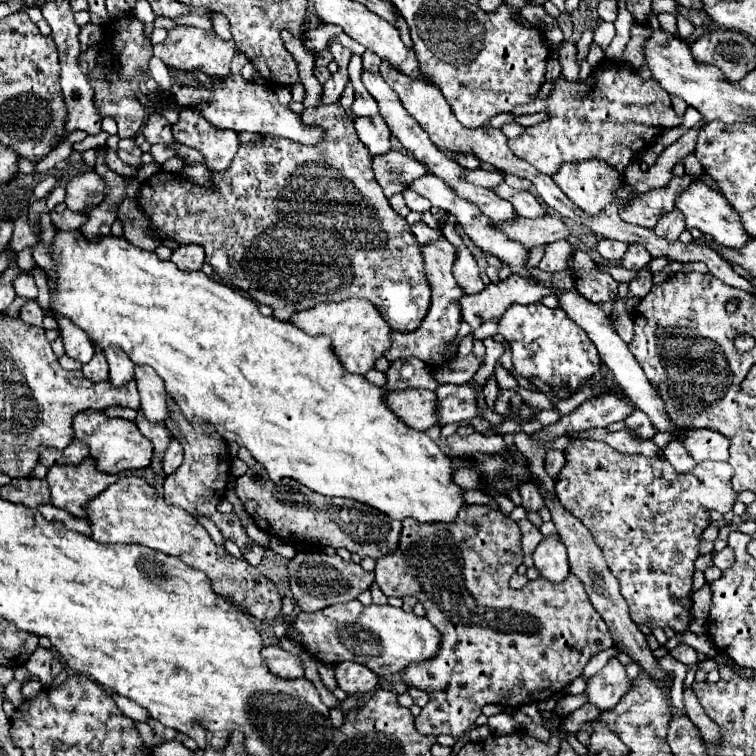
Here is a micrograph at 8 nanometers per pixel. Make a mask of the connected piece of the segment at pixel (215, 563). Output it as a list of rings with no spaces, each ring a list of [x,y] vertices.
[[[126,476],[106,488],[88,506],[88,520],[92,526],[92,538],[102,544],[142,544],[164,554],[172,554],[192,568],[202,570],[214,584],[214,590],[236,606],[242,606],[250,616],[272,622],[280,616],[282,596],[272,580],[260,574],[242,558],[234,558],[224,548],[216,546],[198,520],[182,508],[170,506],[158,494],[158,490],[144,478]]]

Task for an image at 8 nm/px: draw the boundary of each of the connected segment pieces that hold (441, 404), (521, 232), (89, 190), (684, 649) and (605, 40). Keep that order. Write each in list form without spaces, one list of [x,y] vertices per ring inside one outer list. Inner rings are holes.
[[[440,384],[436,394],[438,394],[438,414],[442,426],[474,418],[478,414],[476,392],[468,384],[462,386]]]
[[[552,214],[534,218],[534,220],[520,218],[520,220],[514,220],[512,224],[502,224],[498,228],[502,228],[508,234],[508,238],[522,242],[528,250],[534,246],[544,246],[570,236],[570,230],[562,222],[562,218]]]
[[[94,172],[76,174],[66,186],[66,206],[72,212],[82,212],[90,206],[98,206],[106,198],[106,182]]]
[[[676,646],[676,648],[670,650],[670,656],[674,656],[676,660],[680,660],[682,664],[696,664],[698,662],[696,650],[690,648],[690,646]]]
[[[602,22],[596,32],[594,32],[594,44],[598,44],[602,50],[606,50],[606,46],[612,42],[616,30],[614,30],[614,24],[610,22]]]

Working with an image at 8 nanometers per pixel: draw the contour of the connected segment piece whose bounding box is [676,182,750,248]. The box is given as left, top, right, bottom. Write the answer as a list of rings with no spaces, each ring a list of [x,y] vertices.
[[[694,182],[688,186],[686,192],[682,192],[676,198],[676,208],[684,214],[688,228],[698,228],[704,234],[710,234],[716,244],[726,248],[742,248],[742,244],[748,244],[750,234],[744,230],[740,214],[724,200],[722,194],[708,188],[704,182]]]

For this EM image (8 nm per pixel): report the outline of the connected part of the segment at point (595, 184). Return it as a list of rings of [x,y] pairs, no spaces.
[[[584,160],[580,164],[562,164],[560,172],[556,172],[556,176],[552,176],[552,180],[574,202],[574,206],[578,206],[580,210],[584,210],[586,214],[598,214],[608,204],[624,206],[626,202],[630,202],[630,200],[618,200],[618,198],[614,198],[614,190],[618,190],[622,186],[622,178],[624,176],[620,172],[616,172],[614,168],[610,168],[602,160]]]

